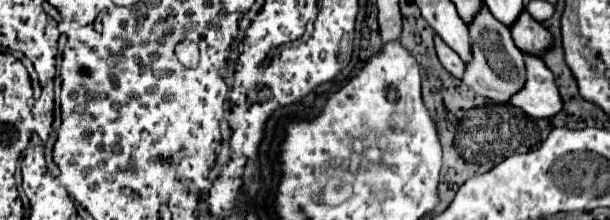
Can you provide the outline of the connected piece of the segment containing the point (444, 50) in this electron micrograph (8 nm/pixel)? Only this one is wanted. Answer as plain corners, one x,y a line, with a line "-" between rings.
435,35
435,49
437,49
437,55
439,55
439,61
441,65
457,79
463,79
463,73
465,73
465,63
461,61
461,57
457,57
449,45
445,45
437,35

